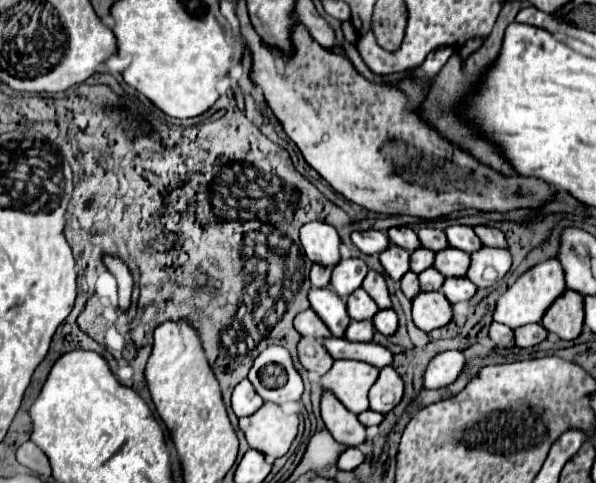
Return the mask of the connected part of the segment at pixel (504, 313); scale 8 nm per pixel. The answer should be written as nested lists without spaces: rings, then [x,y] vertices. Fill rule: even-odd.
[[[556,259],[538,263],[528,273],[518,277],[516,283],[498,299],[498,305],[494,311],[494,321],[508,325],[510,329],[518,329],[518,327],[530,325],[530,323],[540,323],[542,315],[548,311],[550,303],[554,303],[554,299],[558,299],[558,295],[562,295],[562,291],[568,291],[562,265]]]

